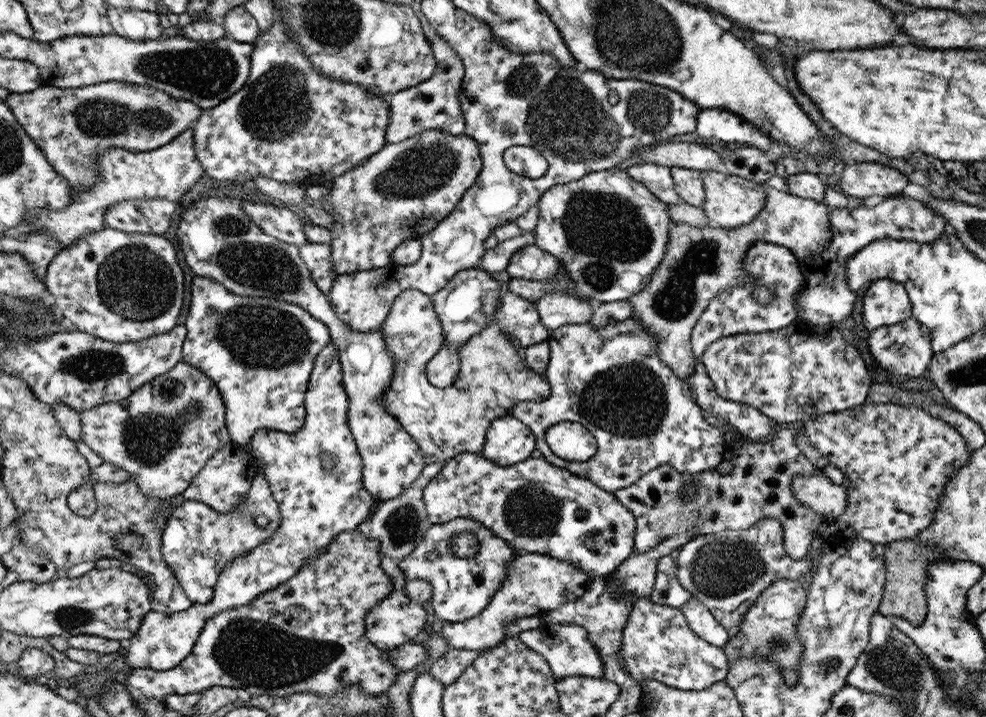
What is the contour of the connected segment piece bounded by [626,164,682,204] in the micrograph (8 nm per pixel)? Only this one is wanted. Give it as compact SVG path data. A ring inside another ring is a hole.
M638 164L627 168L626 172L666 204L681 203L676 192L670 168L656 164Z

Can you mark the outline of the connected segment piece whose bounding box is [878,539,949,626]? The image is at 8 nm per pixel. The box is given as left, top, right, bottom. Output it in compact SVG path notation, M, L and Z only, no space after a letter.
M904 539L888 544L886 546L885 570L886 584L884 595L878 605L878 613L889 617L902 617L912 622L914 626L920 626L927 614L926 596L924 596L924 583L928 577L928 565L938 559L948 559L949 557L934 548L934 546L920 546L913 539Z

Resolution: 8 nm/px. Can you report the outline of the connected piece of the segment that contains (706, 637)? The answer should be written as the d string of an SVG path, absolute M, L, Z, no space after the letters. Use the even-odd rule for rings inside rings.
M692 596L680 609L688 626L705 642L724 648L731 640L726 627L718 623L716 617L696 597Z

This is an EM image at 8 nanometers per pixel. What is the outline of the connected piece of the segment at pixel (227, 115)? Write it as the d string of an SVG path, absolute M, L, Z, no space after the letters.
M273 7L273 26L256 40L246 85L220 105L202 109L201 116L192 126L197 158L204 164L206 176L214 181L232 180L251 185L256 176L266 176L306 187L329 186L336 177L354 169L386 144L386 128L392 116L388 101L382 96L368 97L368 91L360 85L322 76L310 64L306 54L302 54L298 42L292 40L292 31L285 28L284 11L284 8Z

